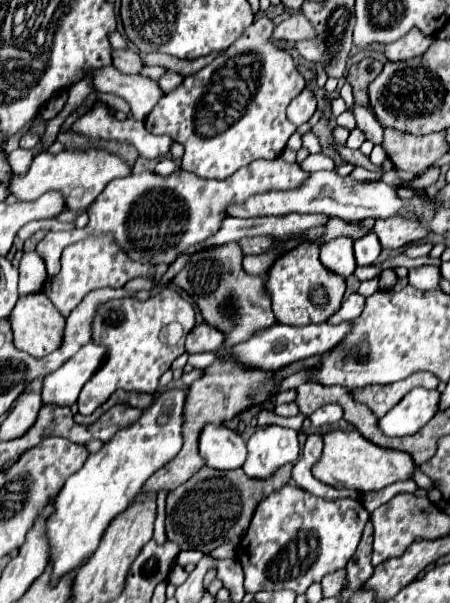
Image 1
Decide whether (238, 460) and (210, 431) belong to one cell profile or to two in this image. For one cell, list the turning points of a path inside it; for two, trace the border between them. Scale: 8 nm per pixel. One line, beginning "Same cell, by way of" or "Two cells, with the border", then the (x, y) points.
Same cell, by way of (222, 444)

